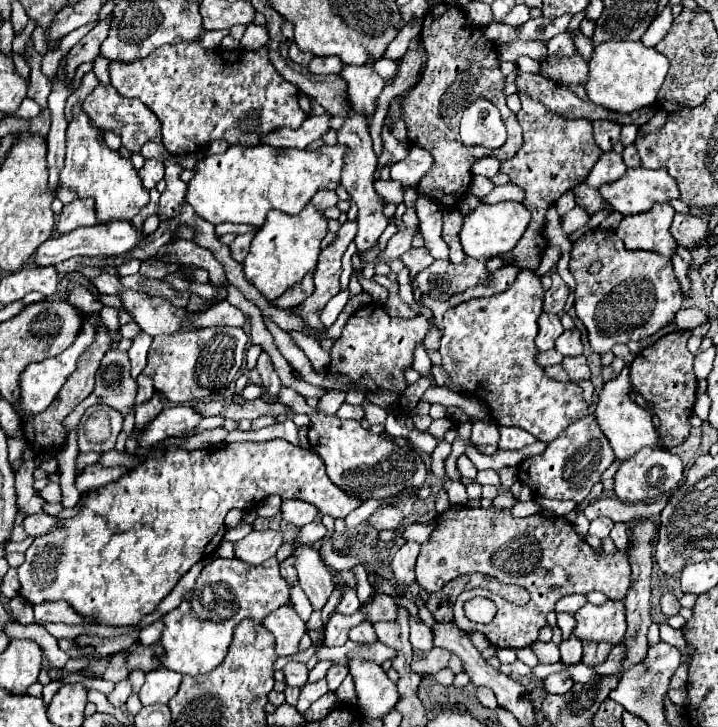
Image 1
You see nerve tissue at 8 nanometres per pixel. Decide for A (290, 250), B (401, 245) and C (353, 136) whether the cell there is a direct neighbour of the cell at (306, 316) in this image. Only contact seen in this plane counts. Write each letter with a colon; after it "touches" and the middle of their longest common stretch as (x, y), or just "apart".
A: touches (317, 260)
B: apart
C: touches (357, 230)

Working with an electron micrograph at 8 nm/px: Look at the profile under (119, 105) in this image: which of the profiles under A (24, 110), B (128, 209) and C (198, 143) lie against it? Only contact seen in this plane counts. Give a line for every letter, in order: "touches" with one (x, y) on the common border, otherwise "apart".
A: apart
B: touches (90, 119)
C: touches (144, 104)

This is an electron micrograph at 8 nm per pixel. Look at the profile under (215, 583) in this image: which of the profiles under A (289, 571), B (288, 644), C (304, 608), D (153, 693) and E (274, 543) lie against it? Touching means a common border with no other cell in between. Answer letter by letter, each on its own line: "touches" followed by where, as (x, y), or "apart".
A: touches (283, 576)
B: touches (272, 611)
C: touches (289, 595)
D: touches (172, 670)
E: touches (253, 564)

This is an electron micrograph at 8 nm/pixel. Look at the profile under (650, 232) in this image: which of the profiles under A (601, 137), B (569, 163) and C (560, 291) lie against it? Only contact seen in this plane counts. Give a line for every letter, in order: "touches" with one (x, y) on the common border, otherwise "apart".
A: apart
B: apart
C: apart

